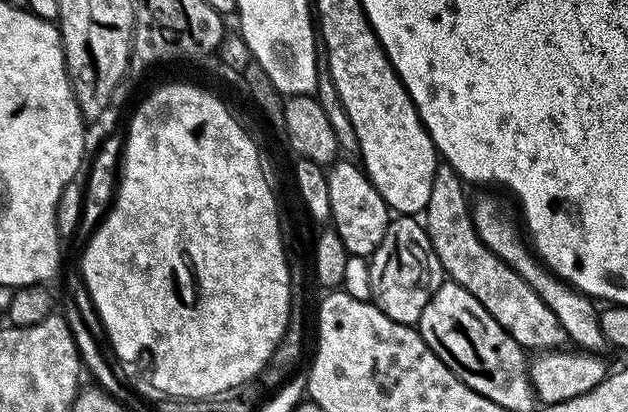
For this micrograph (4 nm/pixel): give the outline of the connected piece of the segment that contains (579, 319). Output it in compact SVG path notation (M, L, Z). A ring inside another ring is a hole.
M480 196L477 200L471 201L471 214L473 226L476 228L477 236L481 239L490 251L498 256L502 262L508 264L518 274L526 280L550 306L562 324L567 339L575 345L577 349L586 352L603 353L606 348L606 341L600 329L600 314L597 305L592 297L584 295L576 288L571 288L565 280L560 280L549 268L540 263L535 251L530 247L521 225L512 217L512 208L504 200L499 200L496 196Z

